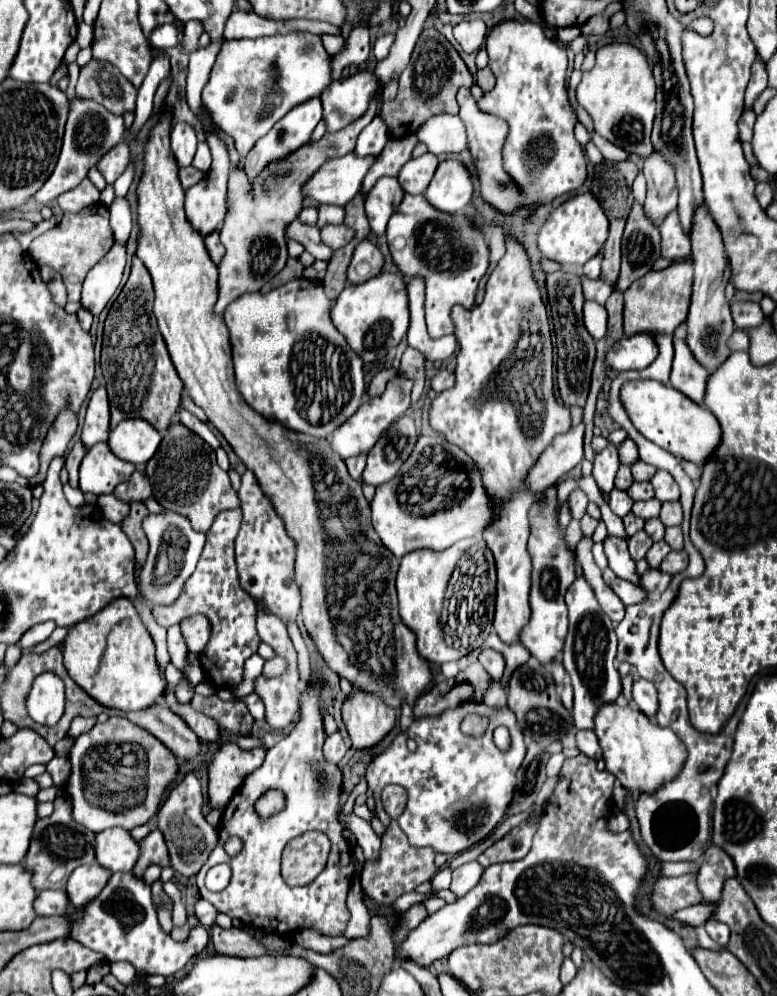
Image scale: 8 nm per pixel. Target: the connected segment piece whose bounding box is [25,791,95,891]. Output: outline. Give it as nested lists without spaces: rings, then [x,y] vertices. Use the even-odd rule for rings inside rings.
[[[59,791],[53,805],[55,805],[53,815],[37,821],[33,837],[31,837],[29,853],[25,857],[25,867],[33,871],[33,885],[37,891],[65,887],[67,877],[73,873],[73,869],[77,869],[81,865],[89,865],[95,861],[95,847],[93,847],[95,833],[81,827],[79,823],[75,825],[73,817],[71,817],[69,797],[63,791]]]

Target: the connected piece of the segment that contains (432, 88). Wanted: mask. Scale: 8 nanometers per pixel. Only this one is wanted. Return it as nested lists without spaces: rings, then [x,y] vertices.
[[[425,27],[421,33],[421,39],[417,39],[417,47],[413,49],[409,67],[399,77],[399,91],[393,101],[383,101],[381,105],[381,117],[389,127],[391,137],[401,139],[405,135],[413,135],[417,127],[431,115],[437,113],[457,113],[457,89],[459,87],[471,87],[473,75],[455,51],[455,47],[435,29]]]

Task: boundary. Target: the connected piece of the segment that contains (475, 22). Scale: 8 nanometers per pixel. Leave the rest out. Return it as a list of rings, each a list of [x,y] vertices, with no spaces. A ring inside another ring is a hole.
[[[467,19],[455,25],[453,35],[465,53],[477,53],[487,39],[487,25],[481,19]]]

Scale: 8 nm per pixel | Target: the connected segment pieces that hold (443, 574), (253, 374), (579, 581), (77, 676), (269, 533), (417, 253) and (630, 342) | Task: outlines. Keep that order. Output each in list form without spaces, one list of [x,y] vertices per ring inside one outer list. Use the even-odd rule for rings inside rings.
[[[465,539],[455,543],[453,547],[445,549],[445,551],[429,551],[429,549],[421,549],[421,551],[413,551],[409,555],[405,555],[401,559],[401,567],[397,571],[397,593],[399,593],[399,613],[403,623],[415,633],[417,637],[417,651],[423,659],[431,661],[431,663],[447,663],[447,661],[455,661],[461,657],[461,651],[455,651],[451,647],[445,645],[443,641],[443,631],[441,631],[441,611],[443,611],[443,597],[445,597],[445,589],[449,585],[449,579],[459,563],[459,559],[467,553],[467,549],[475,545],[473,539]]]
[[[301,277],[265,295],[241,295],[223,313],[231,335],[235,381],[245,403],[265,419],[323,439],[359,409],[365,393],[363,359],[333,327],[333,303],[321,281]]]
[[[585,575],[577,577],[575,583],[567,589],[565,603],[569,607],[569,631],[563,647],[563,665],[575,689],[575,727],[593,729],[593,715],[597,713],[597,709],[603,703],[615,701],[621,691],[621,677],[615,667],[617,635],[613,631],[613,621],[601,611]]]
[[[125,597],[111,601],[93,617],[75,623],[65,637],[63,663],[69,677],[105,709],[123,713],[149,709],[167,691],[167,679],[155,659],[155,641]]]
[[[245,471],[241,475],[239,499],[241,499],[241,509],[243,509],[243,525],[235,539],[235,559],[237,559],[241,587],[253,599],[265,601],[265,609],[269,613],[275,613],[281,619],[295,619],[301,607],[299,587],[293,579],[295,543],[287,535],[283,519],[275,513],[273,505],[263,495],[251,471]]]
[[[405,195],[403,203],[387,223],[387,245],[389,245],[393,263],[397,265],[397,269],[403,273],[407,281],[415,277],[421,277],[425,281],[425,319],[427,319],[429,337],[439,339],[443,335],[451,335],[455,331],[455,323],[451,317],[453,307],[461,305],[467,311],[475,307],[479,281],[489,267],[489,245],[485,241],[483,227],[477,227],[473,219],[467,215],[445,215],[443,211],[437,211],[425,199],[425,195]]]
[[[651,333],[623,337],[607,353],[607,365],[615,371],[645,369],[653,359],[657,359],[657,341]]]

